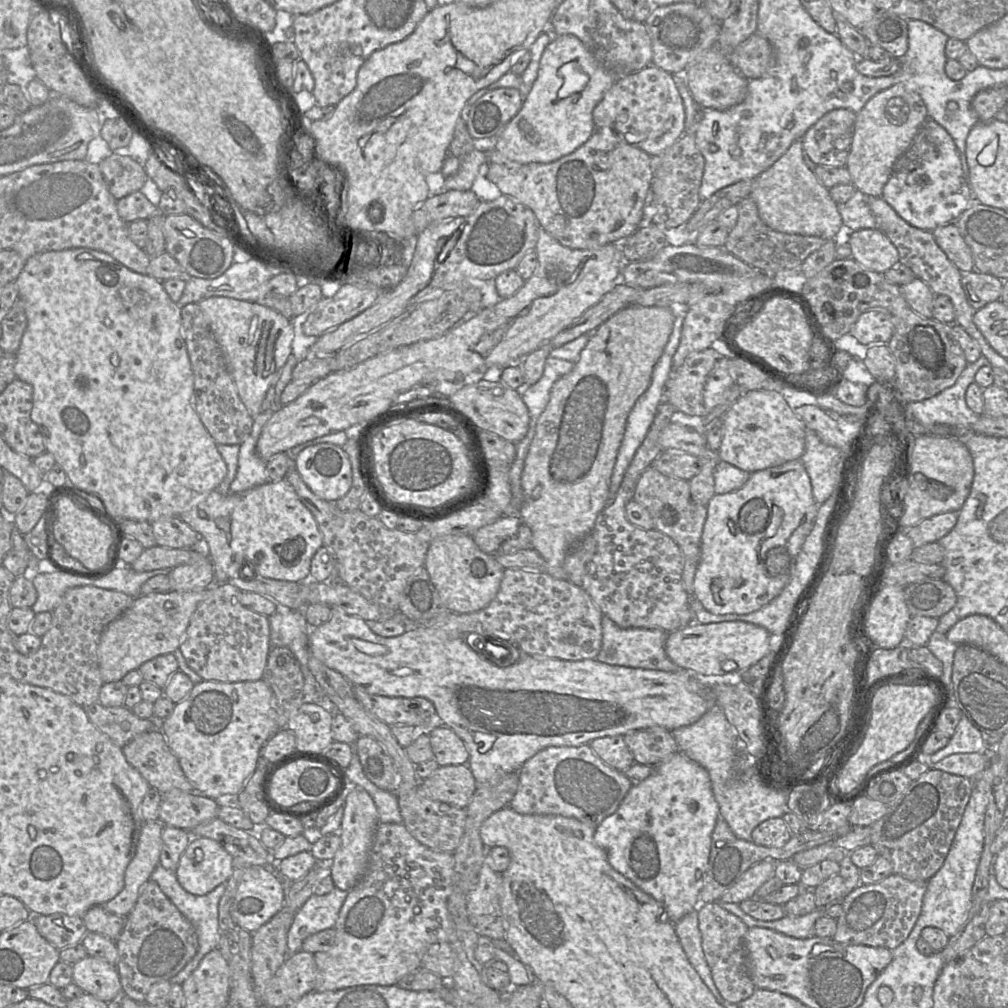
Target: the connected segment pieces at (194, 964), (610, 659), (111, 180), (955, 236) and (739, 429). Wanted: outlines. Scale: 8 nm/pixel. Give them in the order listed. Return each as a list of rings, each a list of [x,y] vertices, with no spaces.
[[[158,864],[151,874],[151,880],[155,881],[164,894],[176,905],[181,913],[193,924],[198,936],[198,951],[191,961],[173,978],[172,984],[182,984],[198,967],[201,960],[210,951],[218,948],[220,939],[219,927],[219,902],[227,888],[227,882],[221,883],[213,891],[205,895],[193,895],[187,892],[179,883],[176,872],[165,869]]]
[[[603,615],[602,646],[595,659],[609,665],[619,665],[632,668],[660,670],[676,672],[684,670],[673,663],[665,652],[665,640],[667,633],[662,629],[647,628],[621,628],[608,616]]]
[[[112,153],[98,166],[109,192],[116,200],[139,191],[148,178],[145,168],[126,155]]]
[[[955,223],[938,226],[932,231],[932,234],[938,246],[961,273],[972,272],[974,261],[971,249]]]
[[[751,390],[743,392],[743,394],[734,402],[731,408],[722,417],[718,419],[722,419],[724,424],[724,435],[720,448],[718,449],[718,451],[713,451],[708,447],[707,439],[705,438],[705,443],[707,445],[706,449],[709,450],[711,453],[716,452],[720,460],[728,462],[746,472],[754,473],[755,471],[781,465],[790,460],[800,459],[805,451],[806,426],[804,422],[790,408],[784,397],[779,392],[770,390]]]

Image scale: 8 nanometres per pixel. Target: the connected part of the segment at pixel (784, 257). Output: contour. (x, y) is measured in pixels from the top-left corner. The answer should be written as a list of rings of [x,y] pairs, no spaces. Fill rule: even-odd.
[[[751,197],[742,199],[737,208],[737,223],[730,230],[724,248],[744,263],[765,273],[776,274],[778,271],[798,270],[811,253],[828,241],[820,237],[786,234],[771,229],[761,220],[756,203]]]

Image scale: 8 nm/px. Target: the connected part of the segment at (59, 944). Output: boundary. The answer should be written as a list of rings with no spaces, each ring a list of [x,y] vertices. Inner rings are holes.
[[[54,913],[32,915],[30,920],[33,920],[40,935],[58,950],[81,942],[88,932],[80,916]]]

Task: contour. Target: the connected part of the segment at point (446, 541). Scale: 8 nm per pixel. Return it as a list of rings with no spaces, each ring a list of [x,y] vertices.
[[[447,535],[431,540],[424,566],[442,603],[453,613],[472,613],[496,596],[504,568],[496,557],[483,552],[471,535]]]

